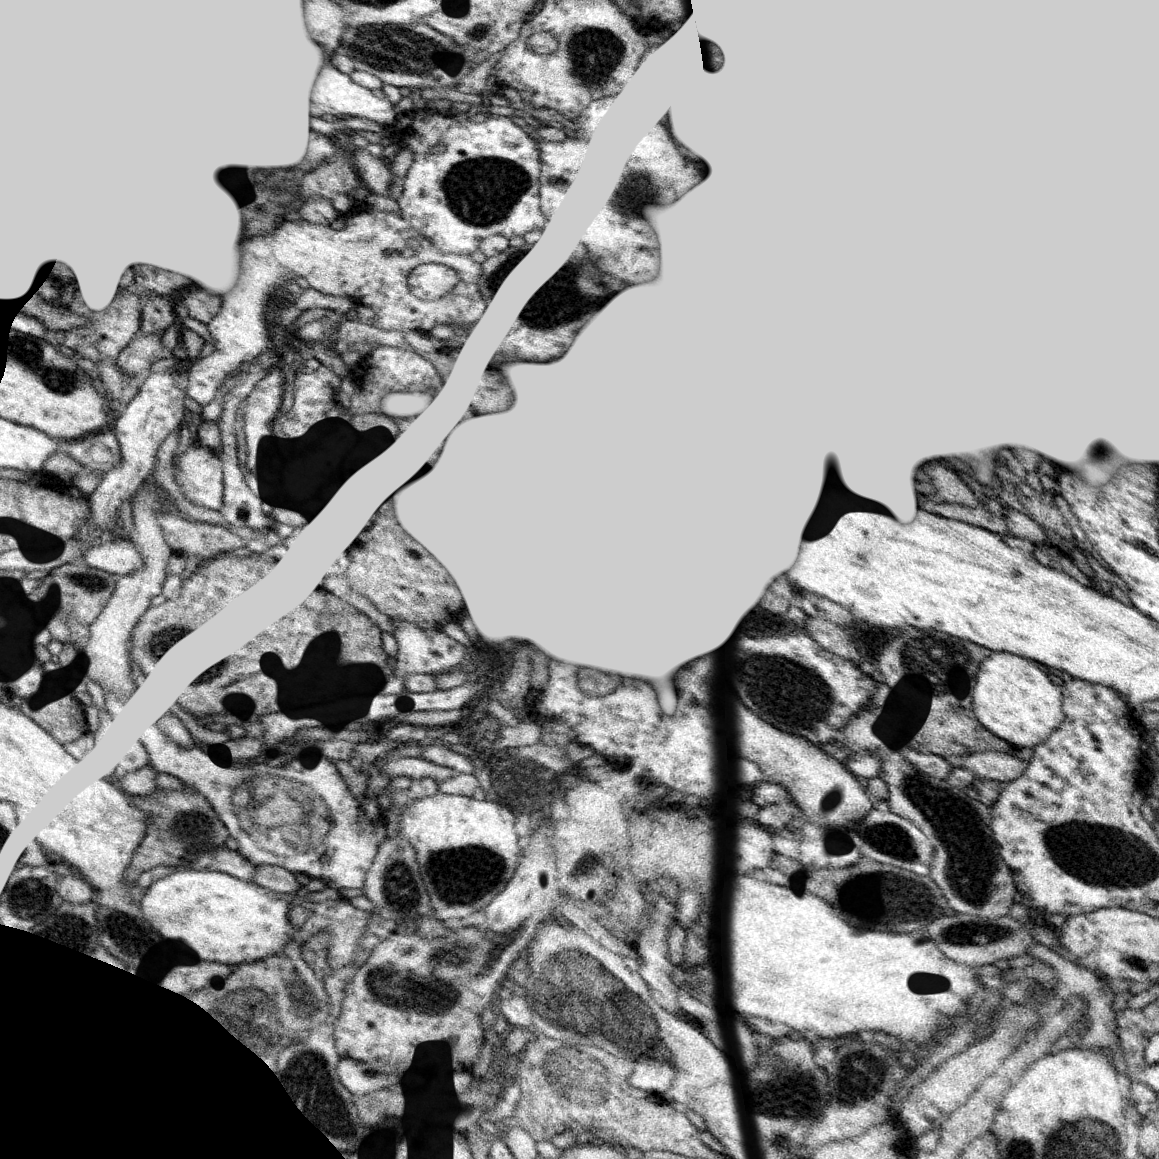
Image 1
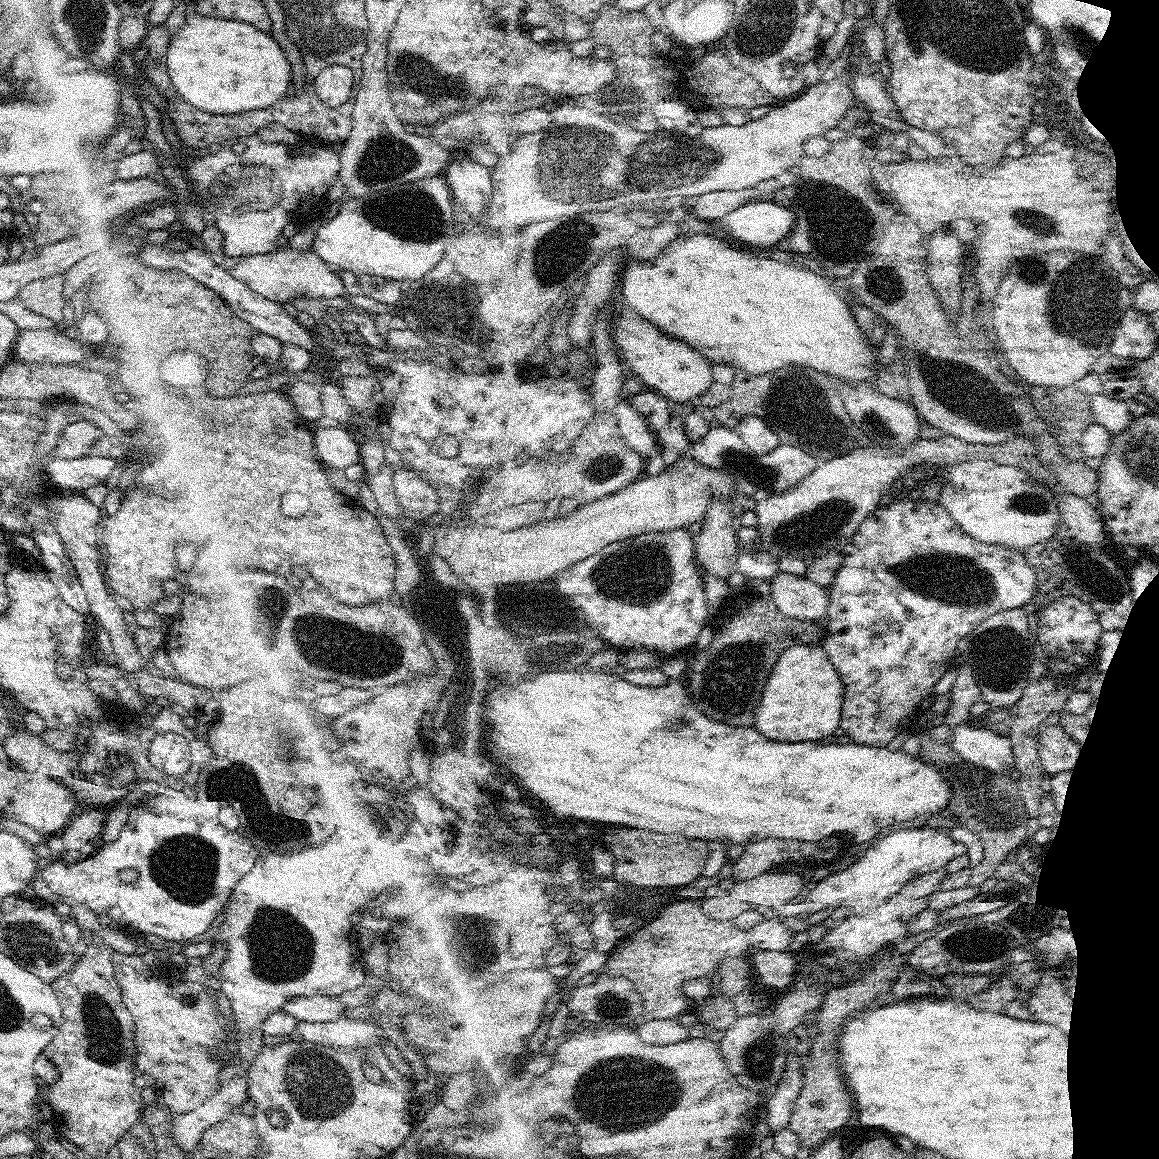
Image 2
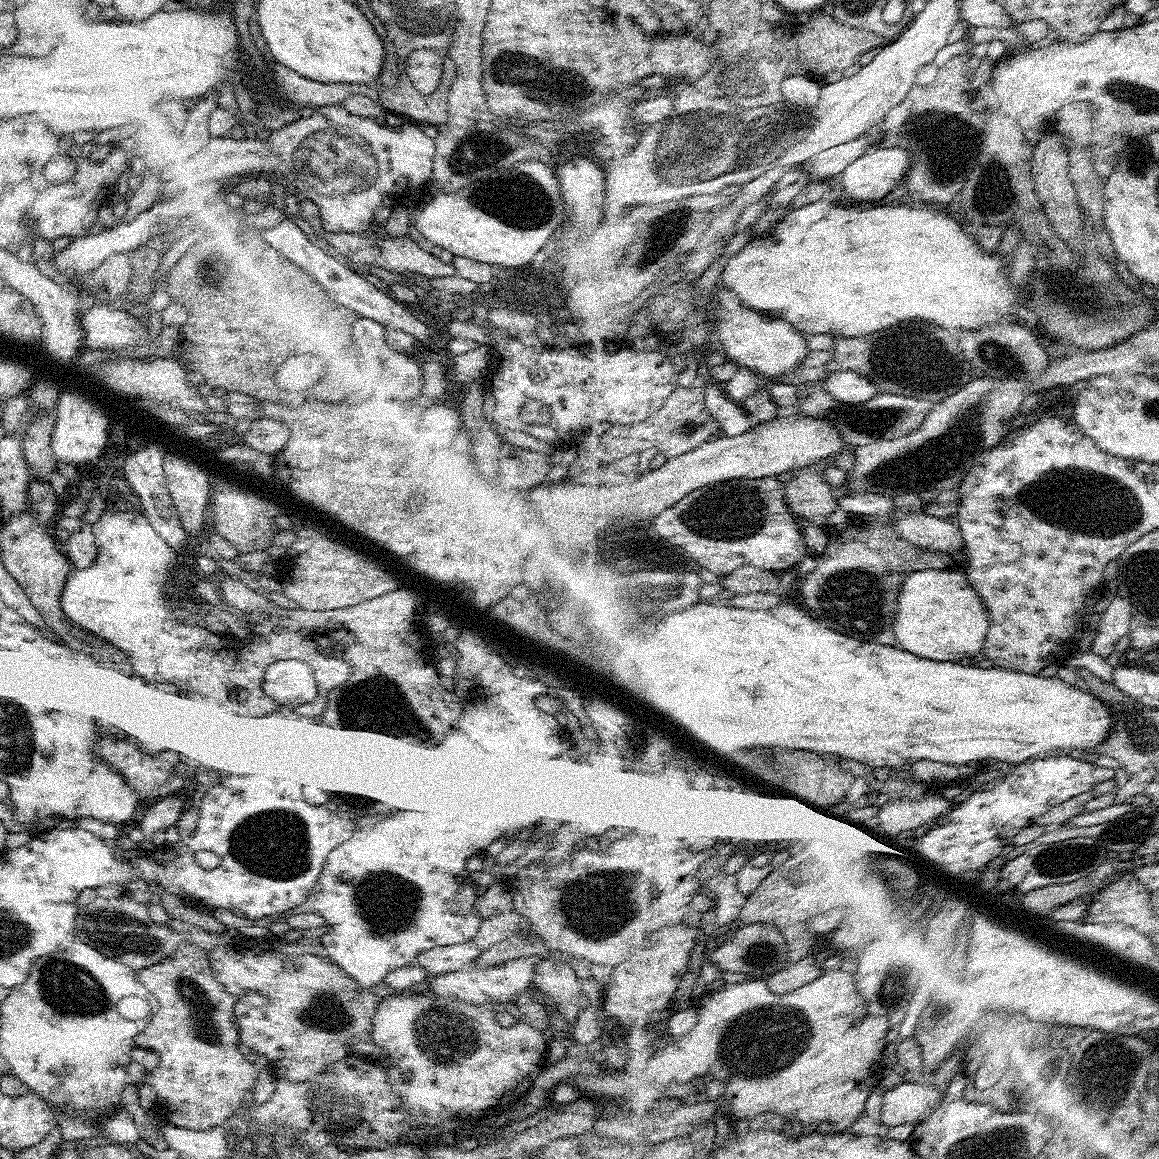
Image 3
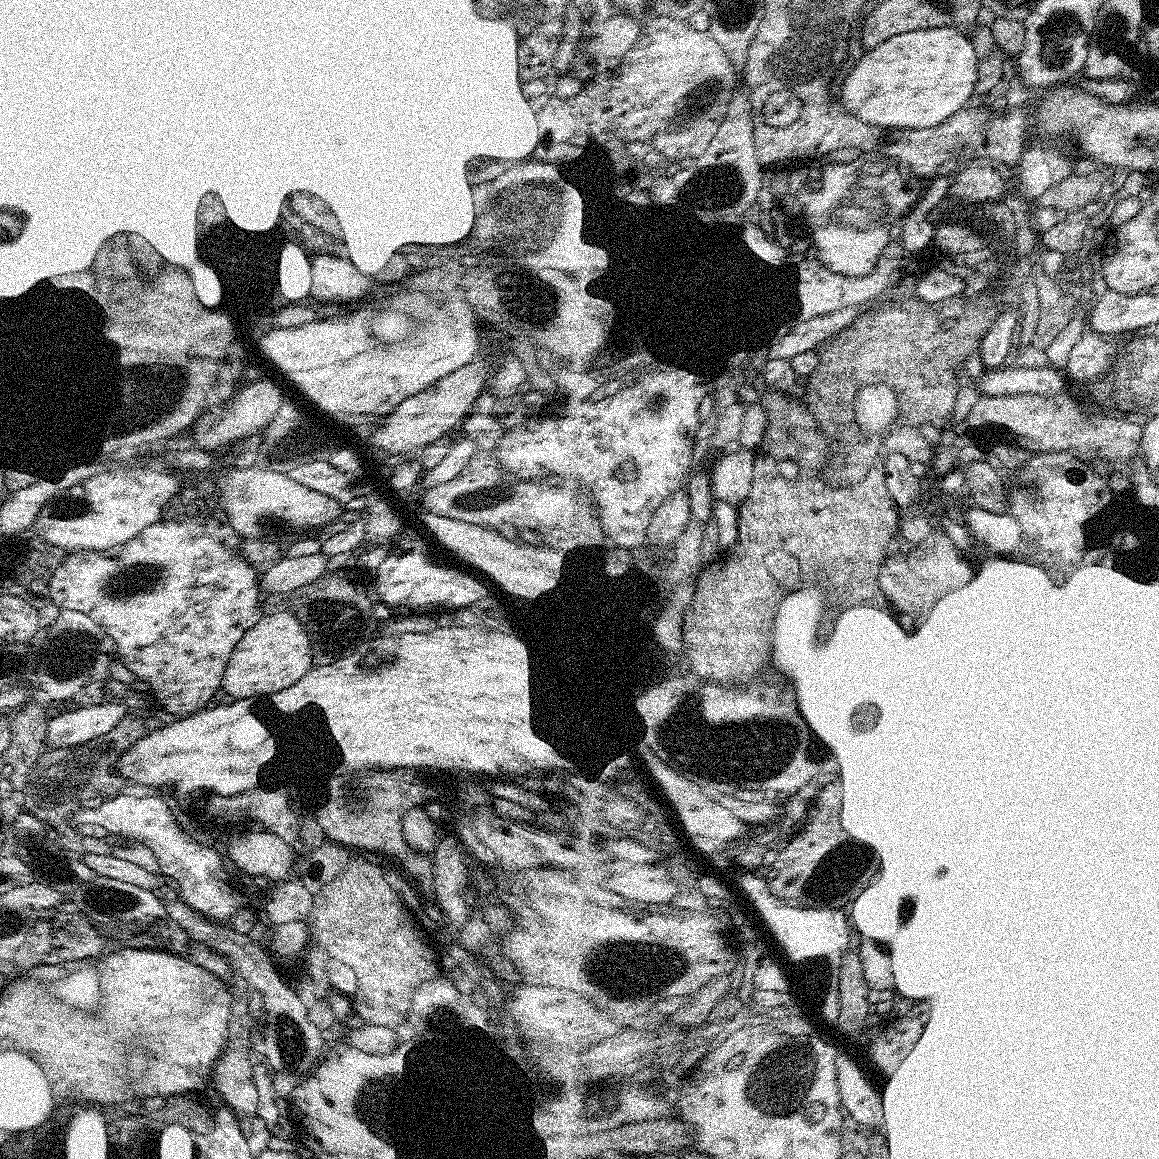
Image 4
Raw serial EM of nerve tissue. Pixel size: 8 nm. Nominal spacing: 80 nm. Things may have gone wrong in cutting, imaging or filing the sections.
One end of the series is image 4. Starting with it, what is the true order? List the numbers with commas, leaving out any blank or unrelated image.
4, 2, 3, 1

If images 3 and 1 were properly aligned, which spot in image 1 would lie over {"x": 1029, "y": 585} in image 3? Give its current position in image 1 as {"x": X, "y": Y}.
{"x": 1084, "y": 764}

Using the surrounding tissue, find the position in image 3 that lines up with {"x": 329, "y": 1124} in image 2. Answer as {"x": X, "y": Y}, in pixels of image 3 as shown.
{"x": 461, "y": 1074}

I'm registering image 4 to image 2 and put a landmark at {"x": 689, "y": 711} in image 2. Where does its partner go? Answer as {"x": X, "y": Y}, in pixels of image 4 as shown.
{"x": 371, "y": 650}

